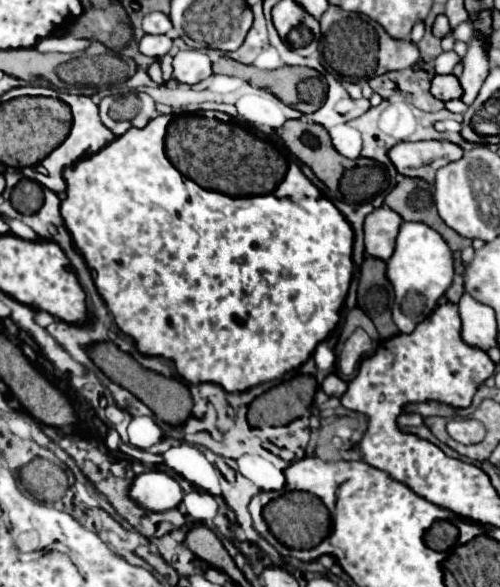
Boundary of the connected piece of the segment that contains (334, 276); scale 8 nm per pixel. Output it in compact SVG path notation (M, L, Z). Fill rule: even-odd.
M158 115L154 121L150 121L142 129L130 129L122 137L114 139L110 145L100 149L96 155L76 161L74 165L64 169L66 179L66 199L60 205L60 215L64 219L66 229L70 231L70 237L76 245L76 249L82 253L88 269L94 271L94 285L104 299L106 307L110 309L118 329L130 337L136 345L136 349L142 355L150 357L162 357L170 361L178 375L192 383L214 383L222 389L230 391L246 391L254 385L280 379L292 369L298 369L316 349L320 341L326 339L326 335L338 325L340 321L340 307L346 299L350 279L352 279L352 227L344 219L344 215L326 199L322 193L304 177L300 167L296 163L290 163L290 169L284 177L284 181L276 187L276 191L268 195L258 197L228 197L216 191L206 191L198 187L192 179L184 177L166 157L165 136L166 127L170 123L172 115Z

